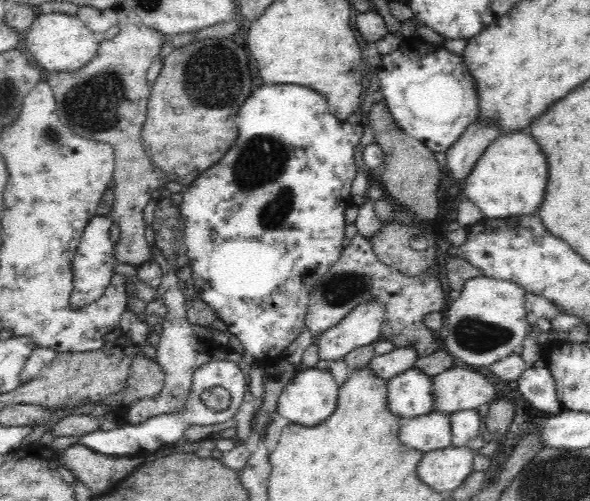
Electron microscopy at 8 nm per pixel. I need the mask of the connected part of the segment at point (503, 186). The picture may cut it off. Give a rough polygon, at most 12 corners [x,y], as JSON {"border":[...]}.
{"border":[[506,132],[464,180],[486,219],[536,215],[548,180],[538,142]]}

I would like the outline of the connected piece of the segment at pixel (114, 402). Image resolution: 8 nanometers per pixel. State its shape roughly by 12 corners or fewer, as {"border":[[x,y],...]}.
{"border":[[138,354],[128,388],[108,396],[114,410],[156,398],[165,385],[162,367]]}

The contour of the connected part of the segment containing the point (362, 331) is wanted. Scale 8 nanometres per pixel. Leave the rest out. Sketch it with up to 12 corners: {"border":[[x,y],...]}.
{"border":[[359,304],[317,336],[320,360],[380,340],[386,310]]}

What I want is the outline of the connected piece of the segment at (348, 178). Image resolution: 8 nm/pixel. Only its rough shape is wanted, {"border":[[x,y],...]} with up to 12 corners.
{"border":[[296,84],[182,185],[195,297],[265,367],[346,245],[364,127]]}

